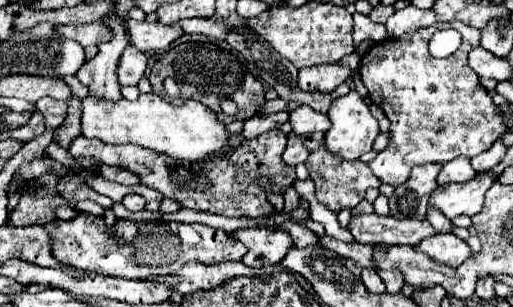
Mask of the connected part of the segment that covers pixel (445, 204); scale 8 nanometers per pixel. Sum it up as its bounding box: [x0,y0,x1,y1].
[429,172,495,218]

